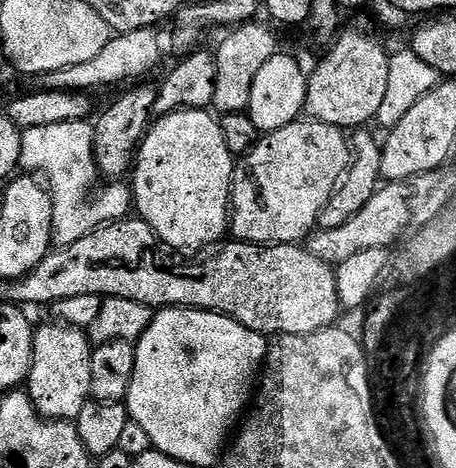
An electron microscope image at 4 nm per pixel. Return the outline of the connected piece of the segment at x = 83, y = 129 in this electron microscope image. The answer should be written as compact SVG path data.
M69 121L68 124L51 124L48 127L22 131L20 167L26 173L44 178L51 191L53 204L52 243L63 249L69 244L98 230L108 222L126 219L134 207L134 193L123 182L113 182L102 190L97 200L90 200L91 192L99 181L95 160L95 130L90 121Z

